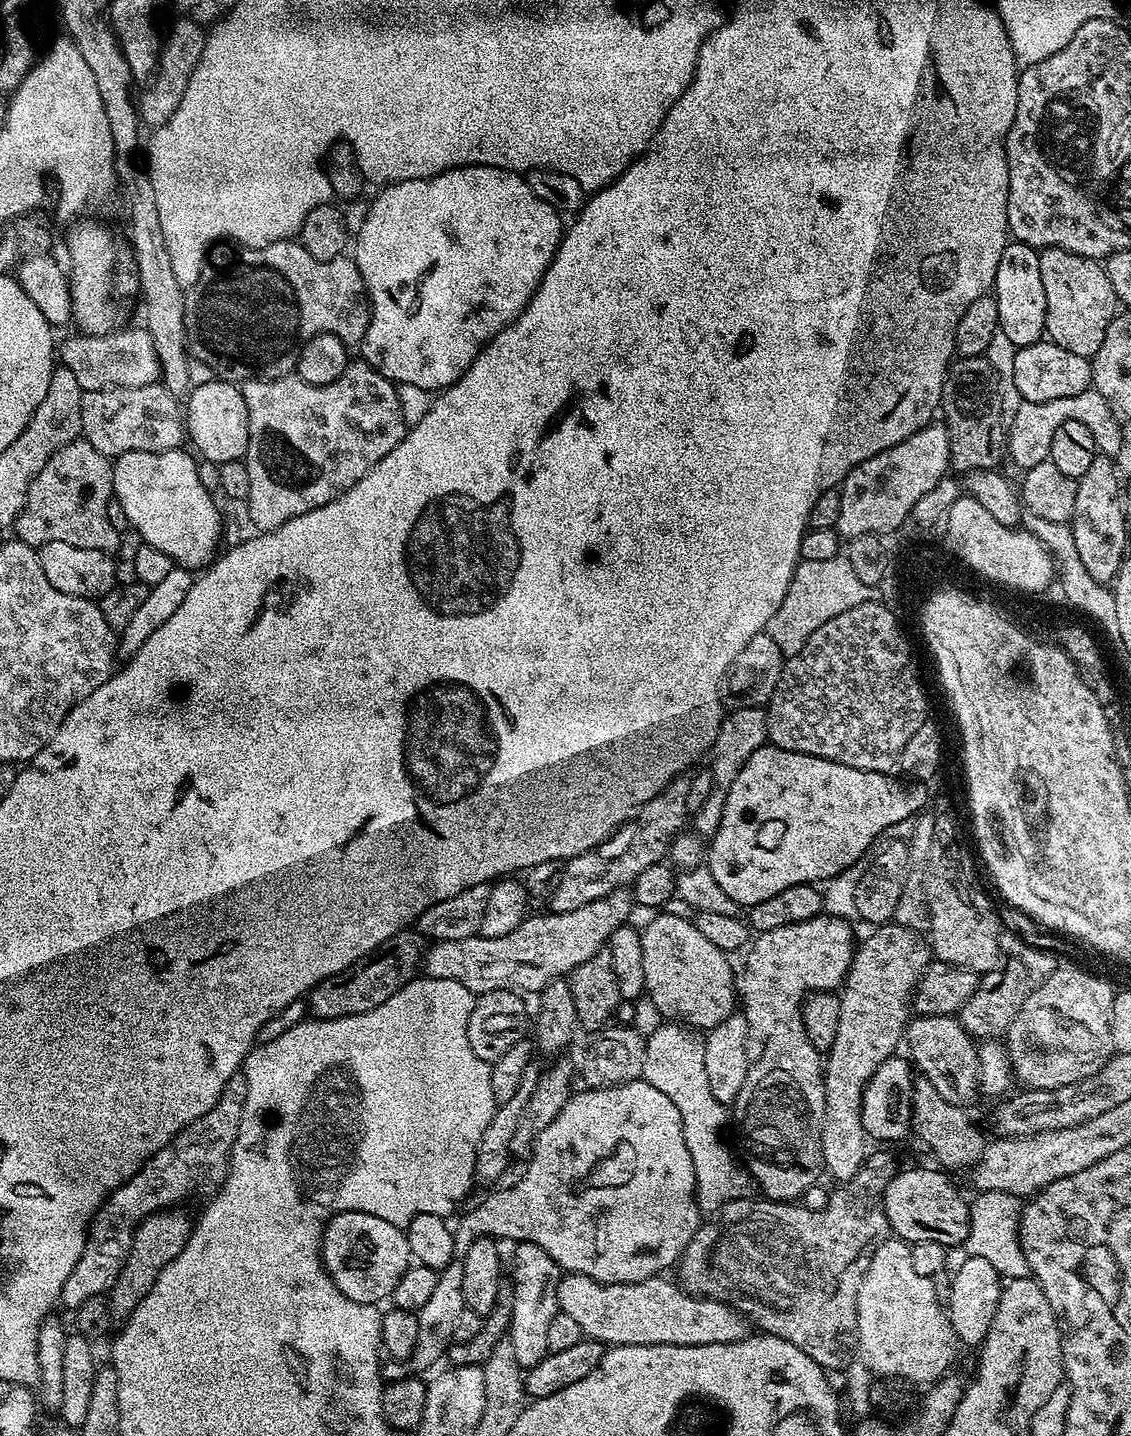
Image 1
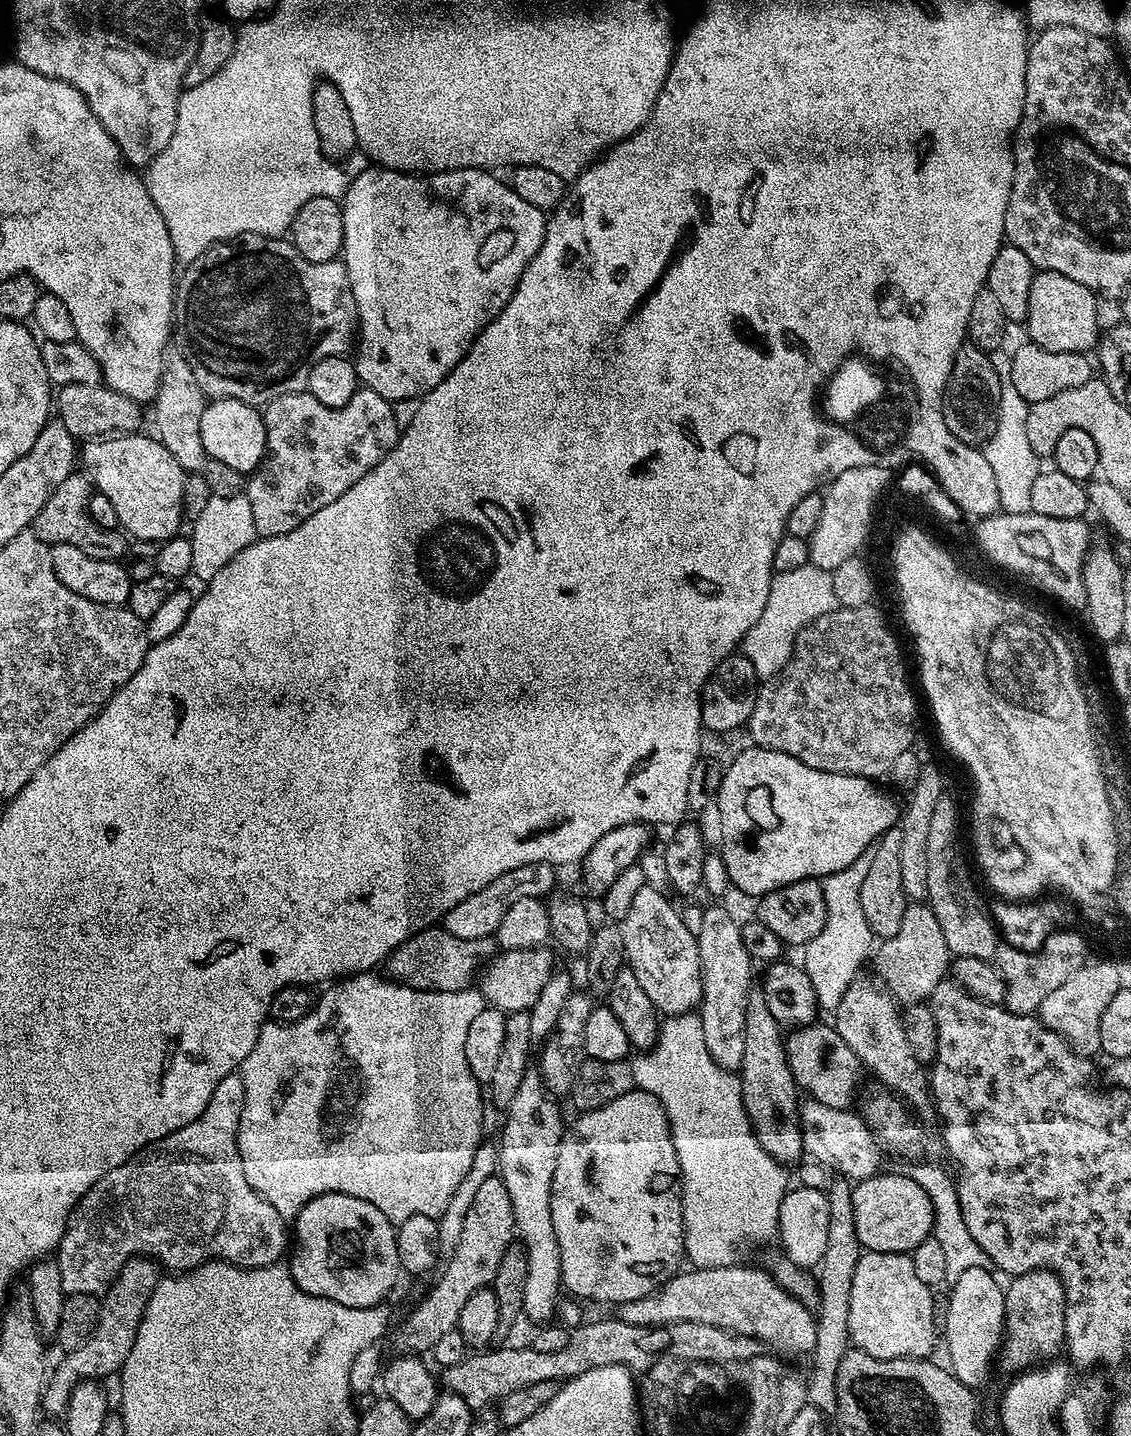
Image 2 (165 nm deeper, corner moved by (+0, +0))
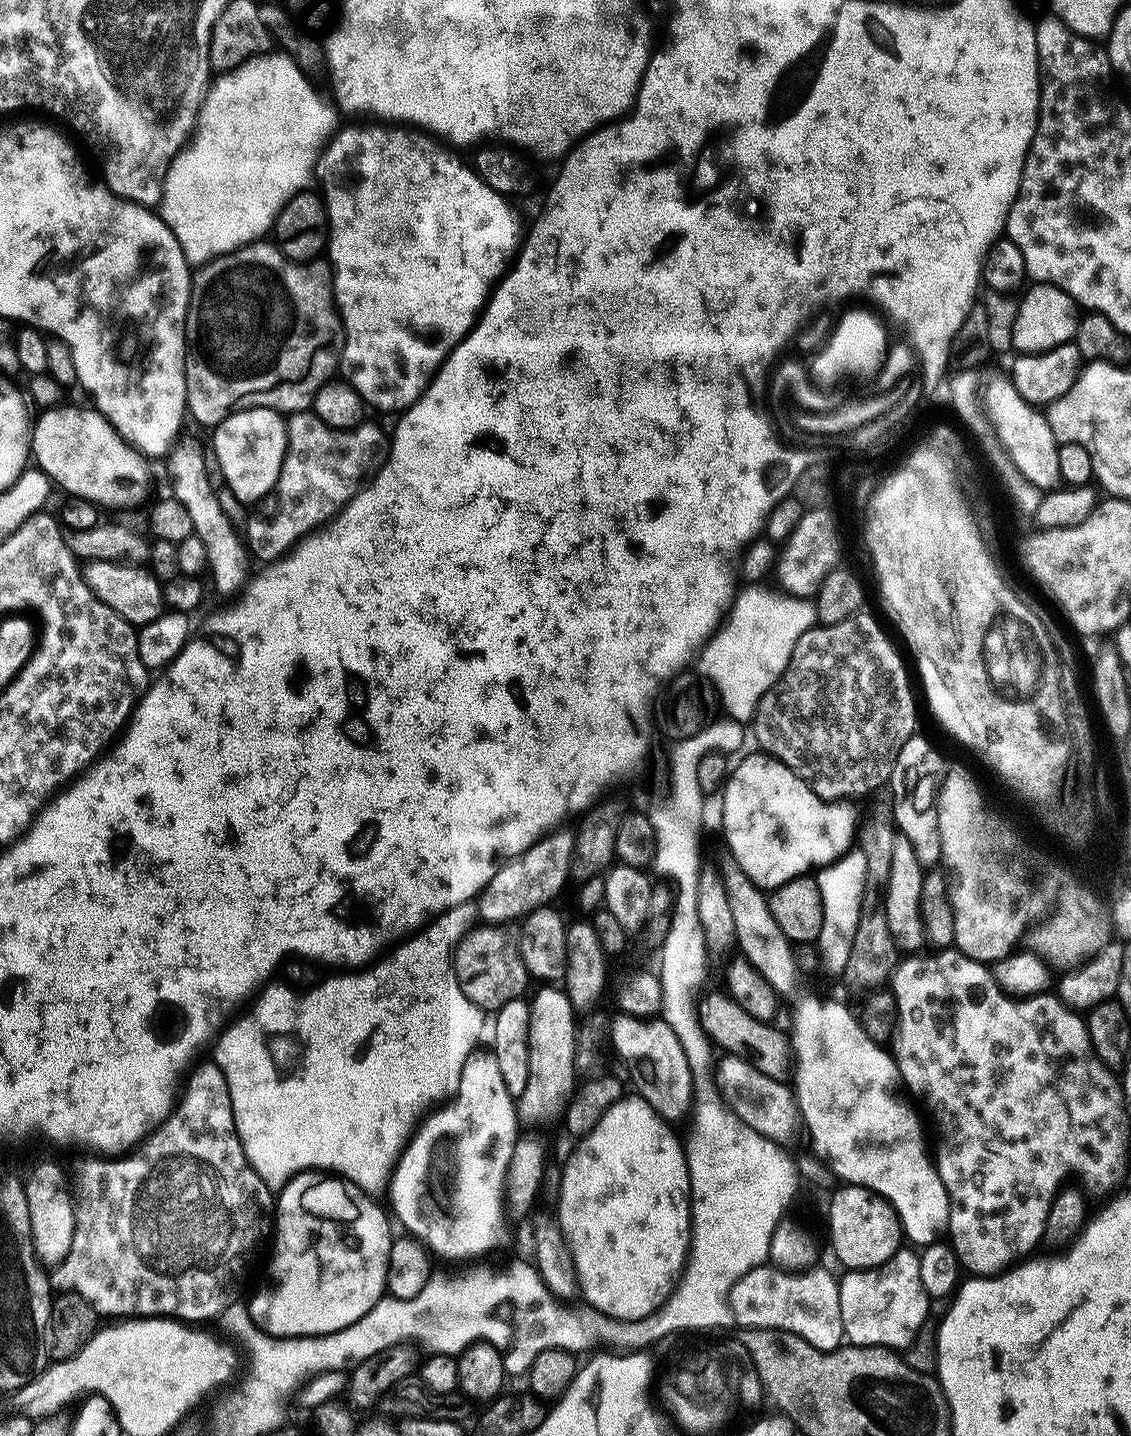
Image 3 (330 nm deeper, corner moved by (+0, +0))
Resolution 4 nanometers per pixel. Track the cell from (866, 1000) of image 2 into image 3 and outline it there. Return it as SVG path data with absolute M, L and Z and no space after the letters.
M887 803L873 810L872 816L863 817L858 828L858 850L866 856L866 882L861 898L861 916L855 931L850 958L847 959L842 980L852 988L880 990L891 981L896 965L902 959L886 922L884 895L890 878L890 861L894 858L894 838L898 835L892 822L892 809Z

